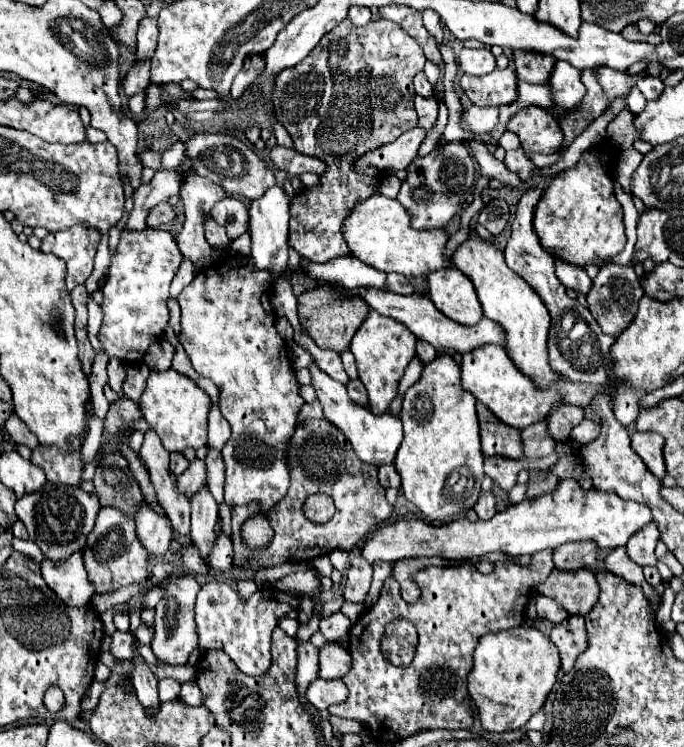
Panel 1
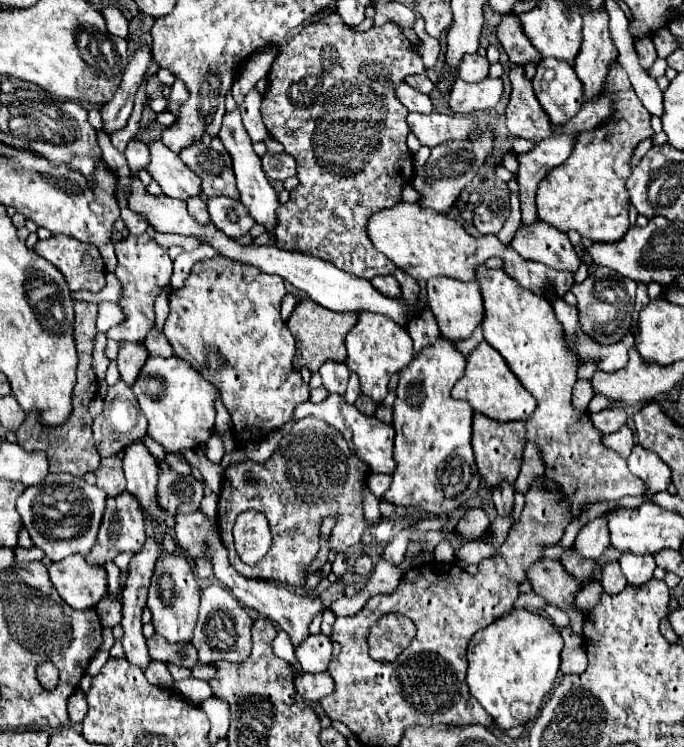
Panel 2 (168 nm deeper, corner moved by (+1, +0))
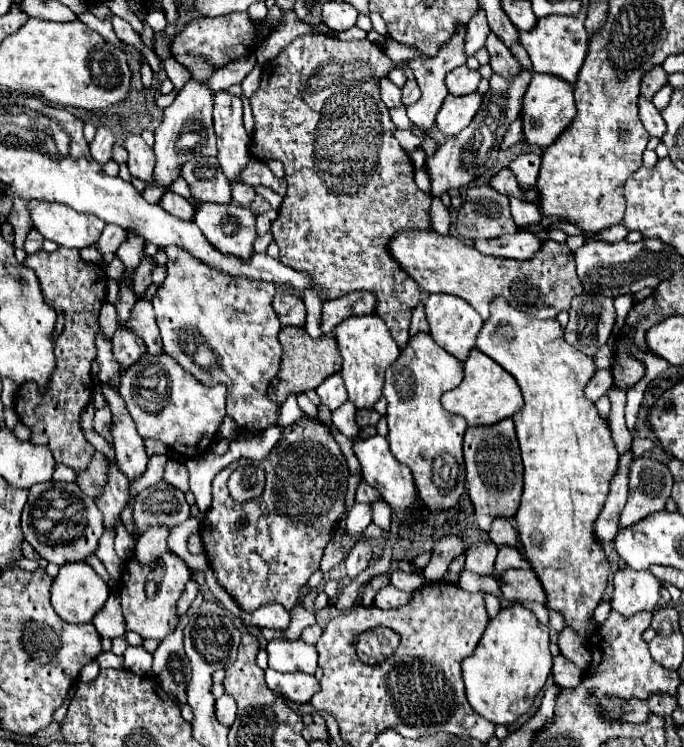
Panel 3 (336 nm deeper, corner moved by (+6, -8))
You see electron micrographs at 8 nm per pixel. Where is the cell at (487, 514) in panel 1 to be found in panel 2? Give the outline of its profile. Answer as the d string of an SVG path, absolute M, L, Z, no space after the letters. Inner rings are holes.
M476 507L466 511L466 515L458 521L456 529L464 531L464 535L480 535L480 531L484 531L484 527L488 525L490 525L488 513L482 507Z

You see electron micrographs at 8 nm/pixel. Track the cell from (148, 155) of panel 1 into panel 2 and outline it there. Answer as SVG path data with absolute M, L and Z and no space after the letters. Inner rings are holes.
M132 139L126 147L126 161L128 161L128 167L132 171L134 177L138 177L138 171L146 169L148 167L148 161L150 161L150 151L148 151L148 145L144 141L138 141L138 139Z

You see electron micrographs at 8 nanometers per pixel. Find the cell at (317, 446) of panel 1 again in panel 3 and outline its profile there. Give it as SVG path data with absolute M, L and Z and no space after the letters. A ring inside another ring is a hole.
M303 417L283 429L281 439L275 443L271 455L259 463L265 469L267 487L257 499L245 503L231 501L227 479L237 469L237 465L239 461L231 463L213 481L213 503L199 523L205 555L209 559L217 583L235 599L235 603L239 603L243 611L255 611L267 605L269 601L281 603L285 609L293 609L299 597L299 589L317 569L315 559L323 557L323 549L329 543L335 523L345 513L345 481L339 477L341 469L345 467L345 457L327 427L323 427L319 421Z

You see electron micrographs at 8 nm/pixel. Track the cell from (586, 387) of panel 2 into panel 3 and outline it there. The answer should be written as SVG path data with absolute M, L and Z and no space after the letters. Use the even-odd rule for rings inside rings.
M599 369L587 387L587 397L591 401L597 401L601 395L605 395L611 389L611 385L613 385L611 369Z

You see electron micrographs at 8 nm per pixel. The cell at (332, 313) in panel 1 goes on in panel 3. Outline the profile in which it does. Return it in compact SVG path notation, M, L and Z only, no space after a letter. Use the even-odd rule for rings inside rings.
M283 327L279 331L279 343L283 345L281 369L277 377L271 379L271 385L267 389L267 397L277 405L281 405L289 395L301 395L311 389L317 389L329 375L341 371L341 355L333 337L323 335L319 339L311 339L305 329Z

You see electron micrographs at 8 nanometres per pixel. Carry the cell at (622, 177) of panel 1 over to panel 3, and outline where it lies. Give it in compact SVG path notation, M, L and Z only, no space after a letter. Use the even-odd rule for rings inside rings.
M622 224L611 226L598 234L594 235L592 240L601 240L610 243L624 240L628 235L629 230Z

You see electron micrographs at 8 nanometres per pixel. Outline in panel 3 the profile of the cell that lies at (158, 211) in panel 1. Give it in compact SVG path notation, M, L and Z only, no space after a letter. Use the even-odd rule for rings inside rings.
M107 225L107 227L103 229L99 241L95 243L97 251L99 251L101 255L105 255L105 257L115 255L119 243L123 241L123 235L127 235L127 233L125 233L125 229L121 229L119 225Z

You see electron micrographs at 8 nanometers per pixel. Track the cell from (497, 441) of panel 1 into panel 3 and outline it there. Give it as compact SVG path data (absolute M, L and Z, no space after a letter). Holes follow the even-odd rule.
M503 419L501 423L487 427L467 427L463 455L467 467L467 491L475 507L479 529L489 531L497 517L515 517L523 493L523 463L513 419Z

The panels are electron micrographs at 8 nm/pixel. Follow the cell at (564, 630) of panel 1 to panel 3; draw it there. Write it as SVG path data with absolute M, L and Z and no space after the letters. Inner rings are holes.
M557 655L553 659L553 679L563 689L573 689L583 681L583 671L579 671L569 659Z

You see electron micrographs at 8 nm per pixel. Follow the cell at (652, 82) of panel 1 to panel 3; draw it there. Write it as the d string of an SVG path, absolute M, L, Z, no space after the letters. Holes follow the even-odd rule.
M639 97L639 119L643 121L643 125L645 125L645 129L647 129L647 133L651 137L661 139L665 135L667 127L665 127L665 121L663 121L659 109L651 101L647 101L643 97Z

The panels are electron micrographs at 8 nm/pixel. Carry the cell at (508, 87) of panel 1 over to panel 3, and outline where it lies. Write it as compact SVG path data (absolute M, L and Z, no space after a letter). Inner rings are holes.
M471 93L471 95L463 95L463 97L447 95L437 113L437 119L435 119L439 131L447 137L461 133L471 123L475 113L479 111L481 99L483 99L481 93Z

